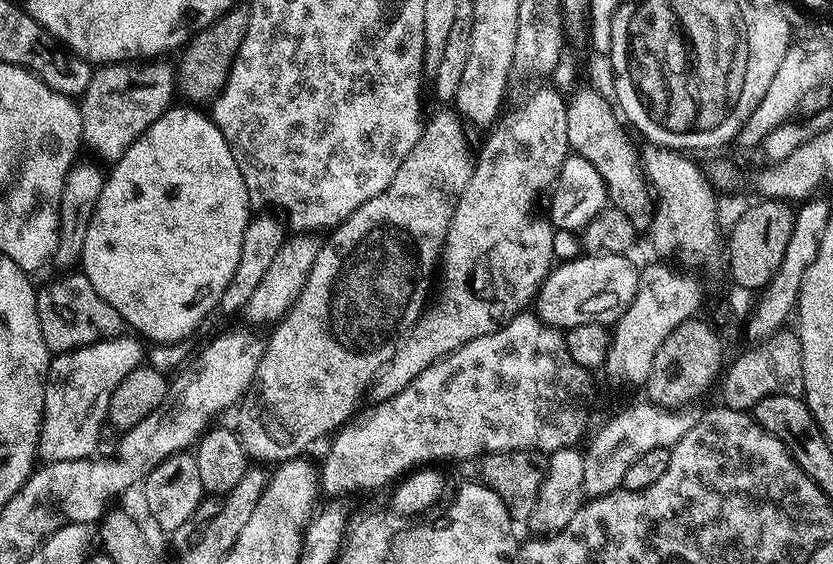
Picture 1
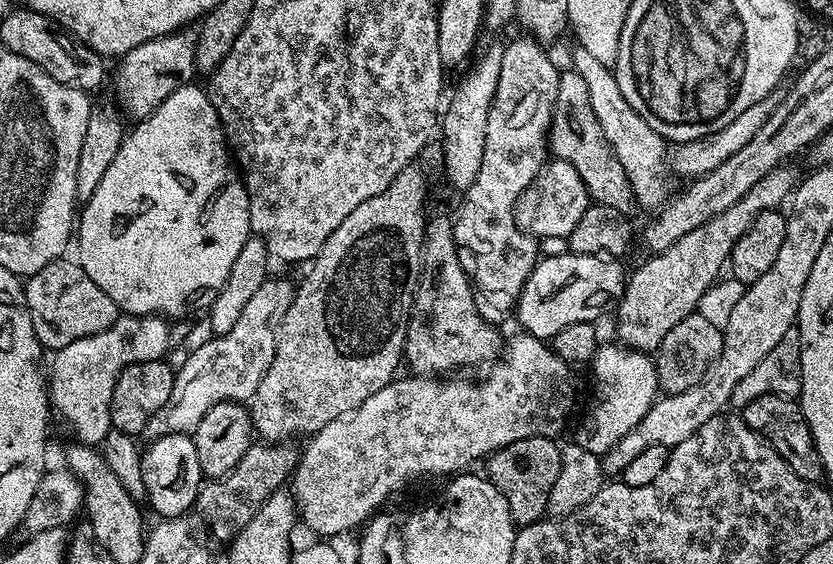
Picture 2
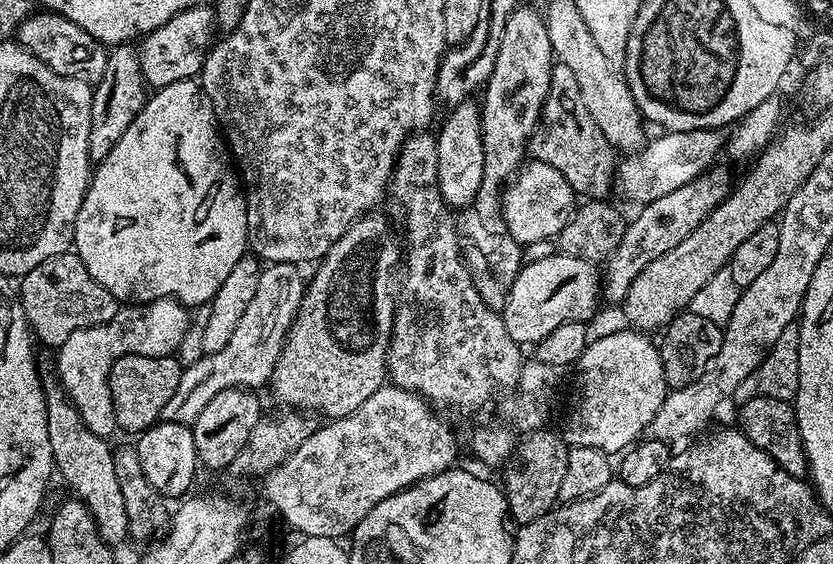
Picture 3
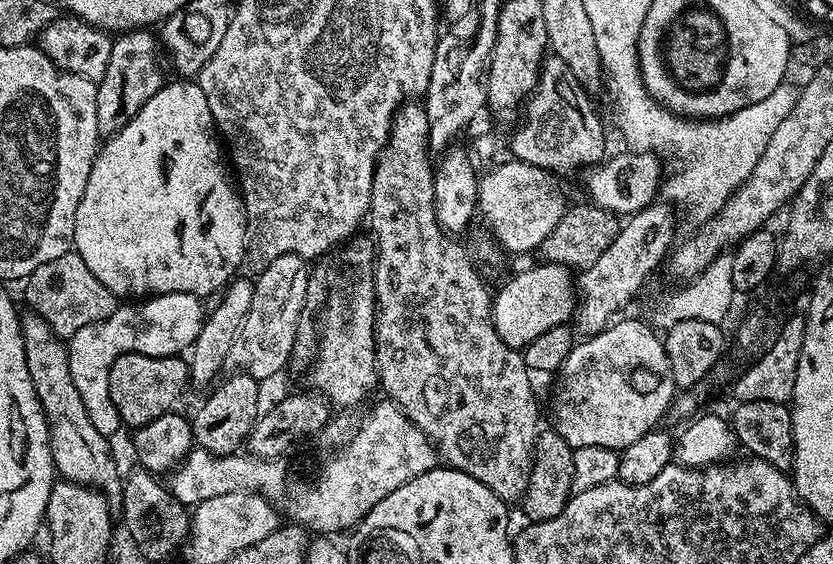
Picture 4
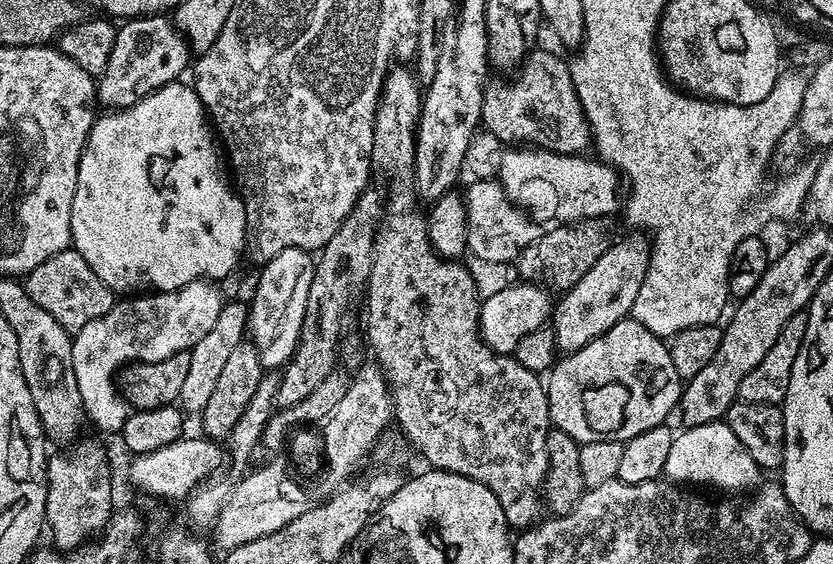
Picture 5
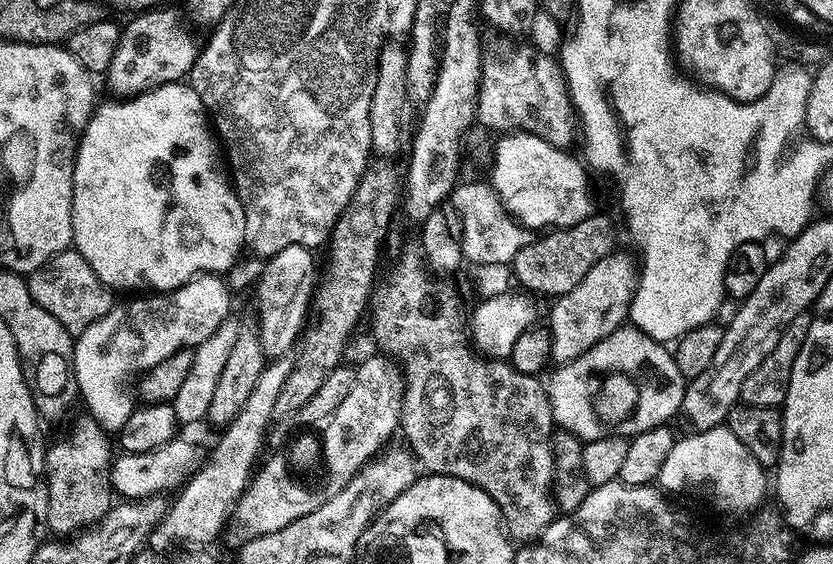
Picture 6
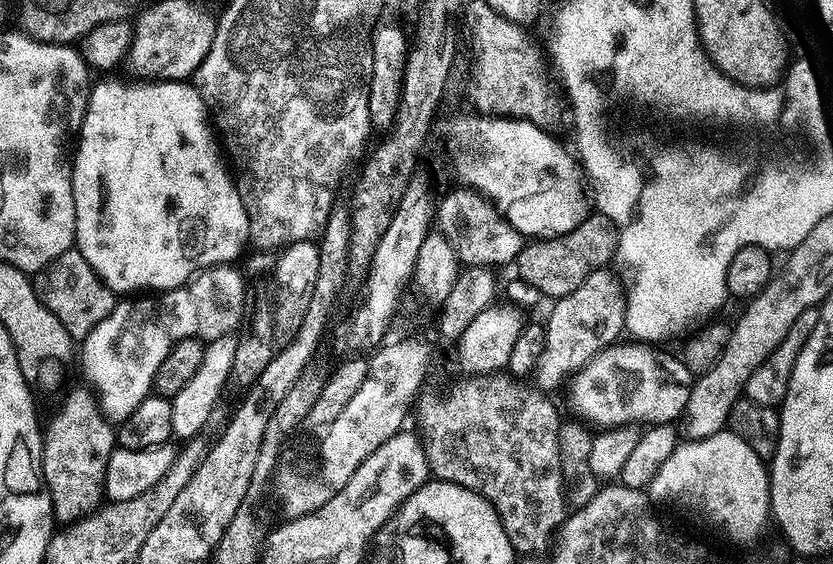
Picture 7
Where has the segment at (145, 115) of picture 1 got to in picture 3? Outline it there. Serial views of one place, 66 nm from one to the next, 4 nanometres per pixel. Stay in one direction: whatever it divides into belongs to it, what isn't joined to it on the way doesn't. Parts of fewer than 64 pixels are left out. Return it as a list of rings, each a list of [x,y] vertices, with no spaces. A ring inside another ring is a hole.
[[[201,2],[198,6],[182,10],[170,18],[158,30],[149,32],[143,37],[144,48],[139,49],[140,69],[144,75],[145,85],[155,90],[165,88],[174,82],[182,82],[199,77],[204,68],[204,59],[208,57],[208,49],[214,43],[212,31],[217,31],[215,11],[207,8],[207,3]]]

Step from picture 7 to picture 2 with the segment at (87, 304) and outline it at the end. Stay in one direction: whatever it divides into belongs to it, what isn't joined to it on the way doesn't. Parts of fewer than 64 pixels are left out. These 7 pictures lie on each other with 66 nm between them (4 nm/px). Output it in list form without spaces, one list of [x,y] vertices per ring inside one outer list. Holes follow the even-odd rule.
[[[68,259],[50,262],[23,281],[30,322],[44,350],[65,348],[70,342],[78,342],[78,338],[102,334],[102,330],[116,324],[118,309],[110,294],[101,290],[75,259]]]

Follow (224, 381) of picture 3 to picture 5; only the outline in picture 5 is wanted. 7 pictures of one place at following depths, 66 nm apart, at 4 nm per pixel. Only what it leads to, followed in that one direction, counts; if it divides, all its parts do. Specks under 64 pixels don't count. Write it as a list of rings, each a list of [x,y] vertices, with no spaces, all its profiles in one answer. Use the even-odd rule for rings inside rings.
[[[300,248],[282,250],[282,254],[278,254],[269,264],[259,269],[260,281],[256,284],[256,293],[250,299],[247,335],[258,350],[265,369],[283,369],[294,354],[296,343],[300,341],[304,317],[302,309],[310,294],[313,271],[313,257]]]

